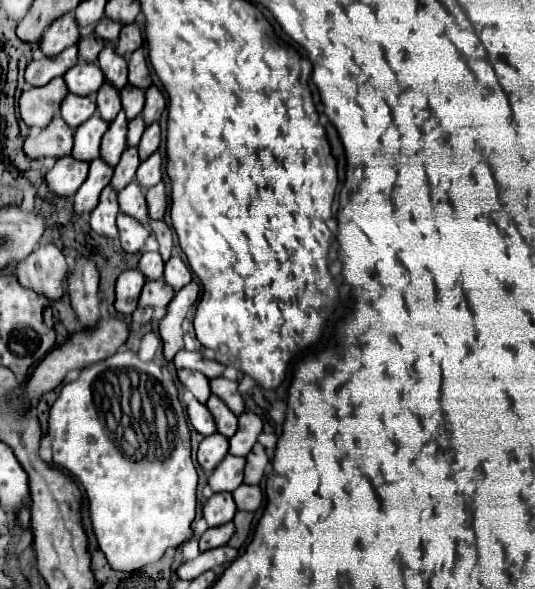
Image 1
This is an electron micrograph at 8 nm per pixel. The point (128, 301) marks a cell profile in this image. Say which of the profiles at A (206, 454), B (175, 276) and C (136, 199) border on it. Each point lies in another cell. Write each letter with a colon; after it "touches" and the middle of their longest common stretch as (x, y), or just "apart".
A: apart
B: apart
C: apart

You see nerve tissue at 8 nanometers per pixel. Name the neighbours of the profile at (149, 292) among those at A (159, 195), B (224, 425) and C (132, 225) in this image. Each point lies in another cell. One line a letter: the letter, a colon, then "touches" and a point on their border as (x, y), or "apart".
A: apart
B: apart
C: apart

